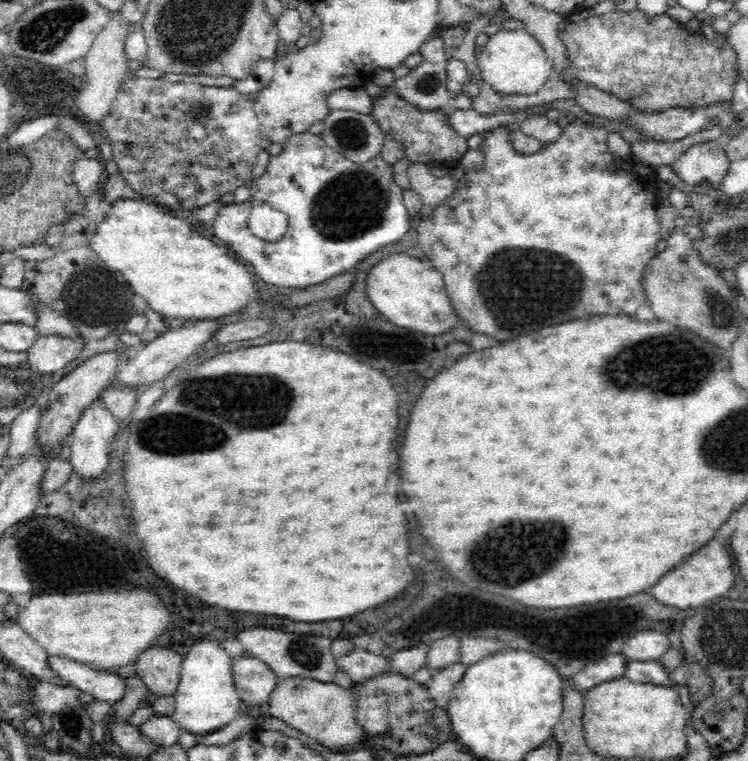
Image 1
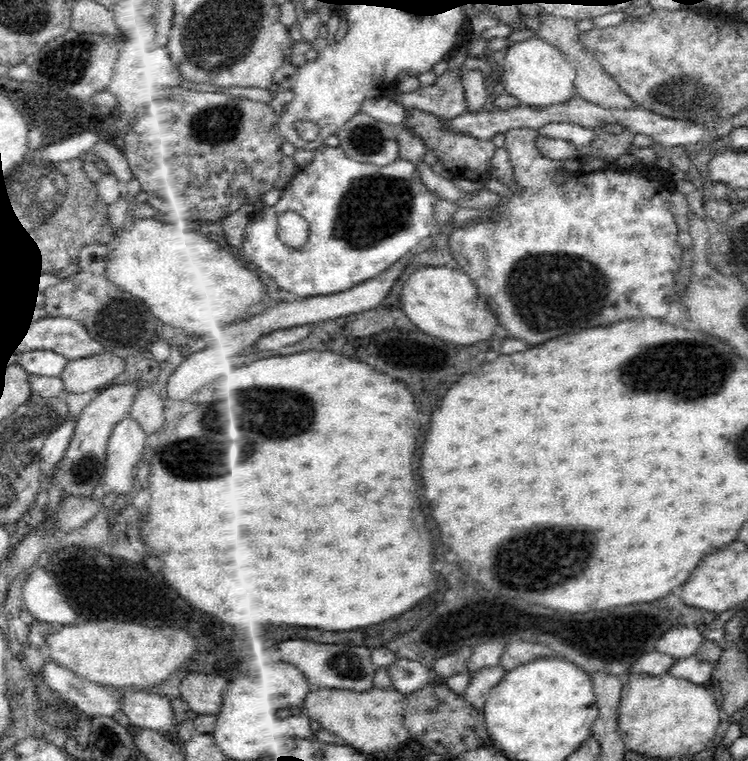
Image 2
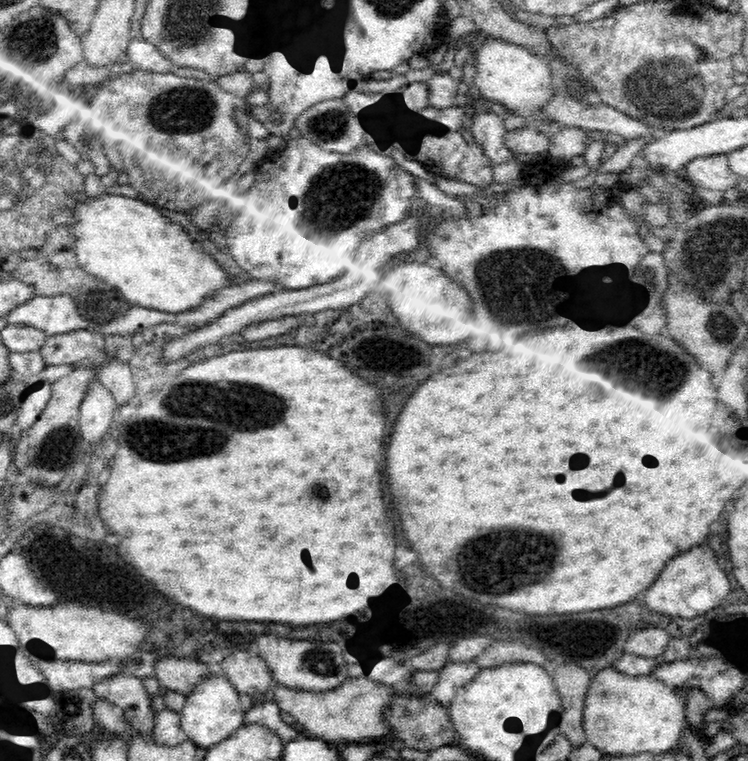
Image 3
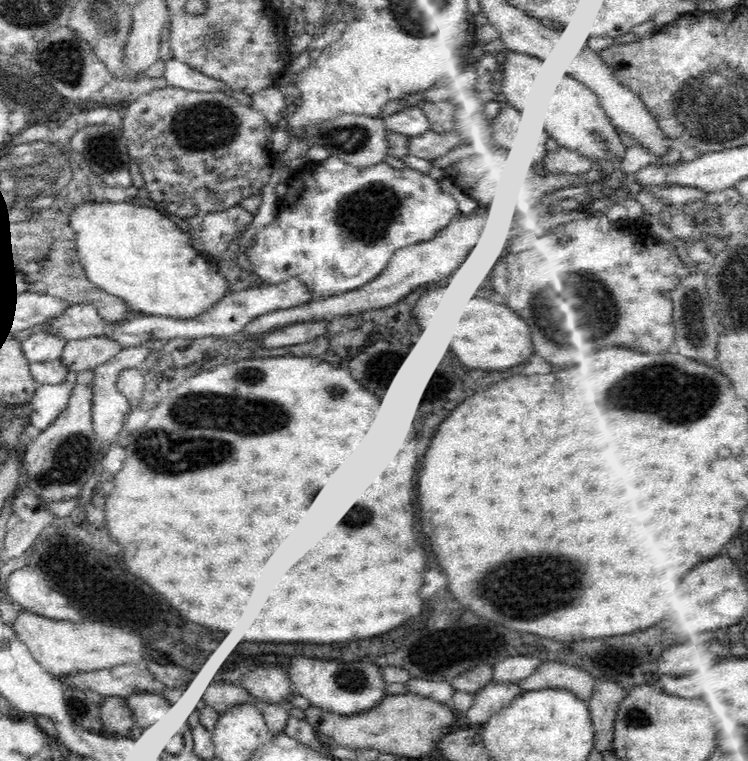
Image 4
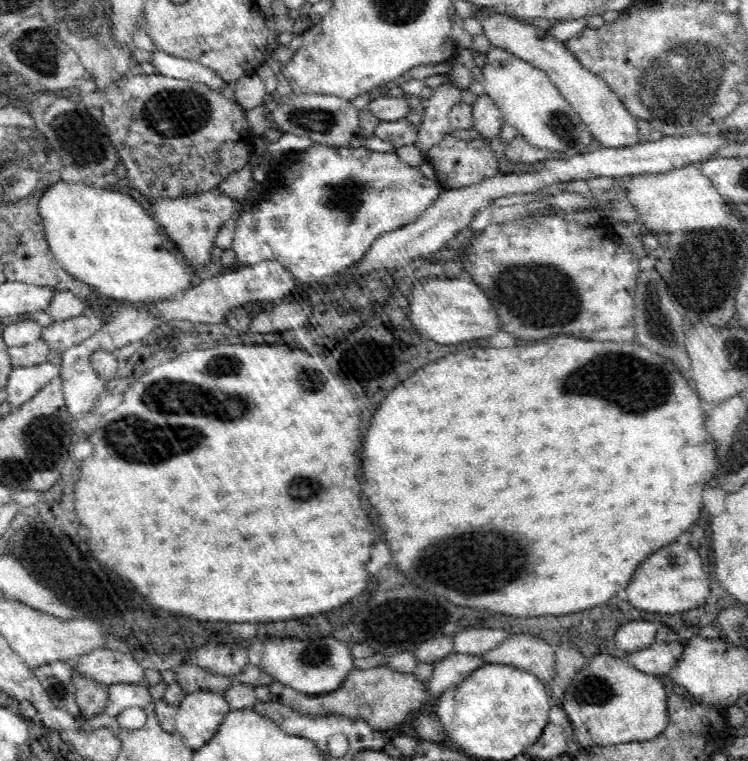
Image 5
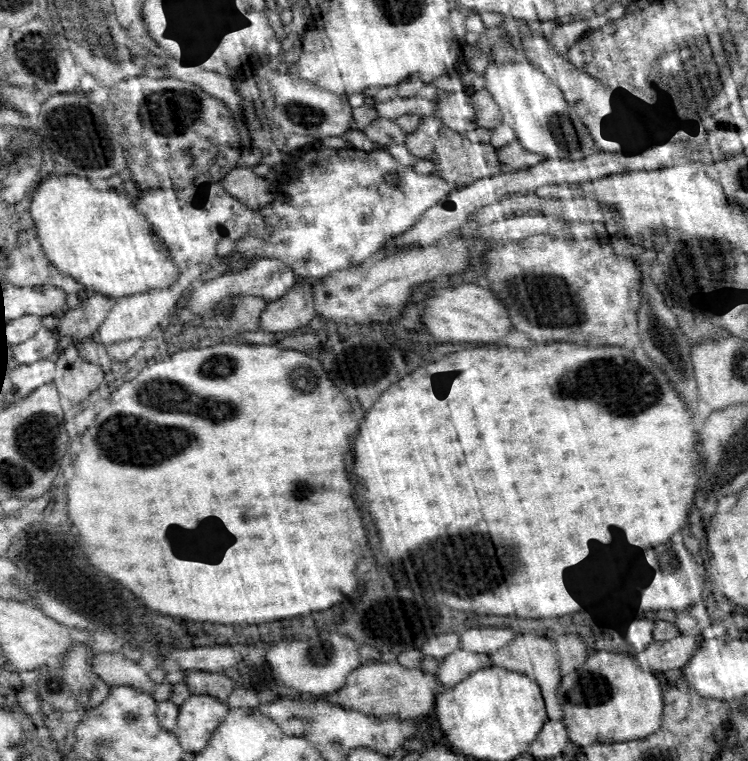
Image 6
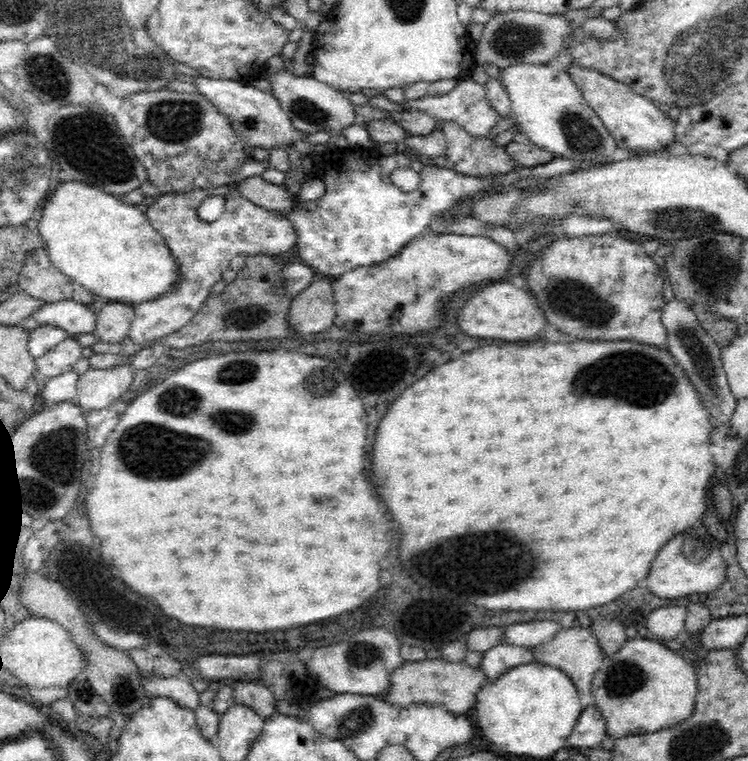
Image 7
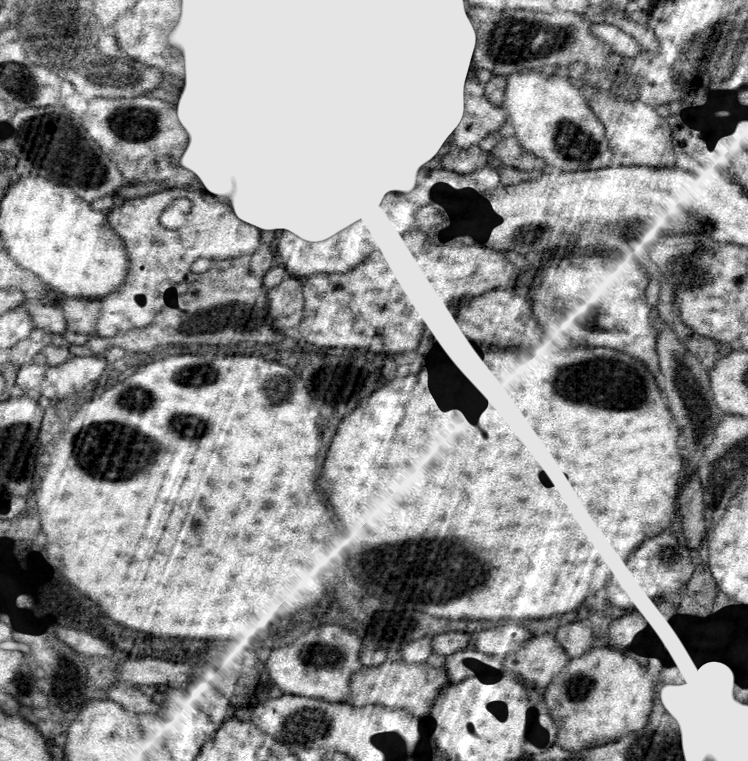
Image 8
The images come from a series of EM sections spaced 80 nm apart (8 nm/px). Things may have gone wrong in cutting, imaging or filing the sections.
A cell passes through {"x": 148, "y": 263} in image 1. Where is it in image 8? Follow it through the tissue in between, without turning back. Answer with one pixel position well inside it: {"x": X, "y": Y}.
{"x": 47, "y": 229}

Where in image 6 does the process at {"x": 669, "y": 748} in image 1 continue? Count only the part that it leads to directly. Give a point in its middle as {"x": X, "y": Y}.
{"x": 609, "y": 699}

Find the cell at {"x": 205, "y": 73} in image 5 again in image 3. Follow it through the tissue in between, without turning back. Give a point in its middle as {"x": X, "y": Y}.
{"x": 143, "y": 56}

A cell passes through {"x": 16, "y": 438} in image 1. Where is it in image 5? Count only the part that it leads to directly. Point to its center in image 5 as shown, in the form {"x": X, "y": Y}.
{"x": 24, "y": 384}

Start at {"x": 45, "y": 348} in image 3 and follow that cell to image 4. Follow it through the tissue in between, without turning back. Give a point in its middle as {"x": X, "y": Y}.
{"x": 79, "y": 356}

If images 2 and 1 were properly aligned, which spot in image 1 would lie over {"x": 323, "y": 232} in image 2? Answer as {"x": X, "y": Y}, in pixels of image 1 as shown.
{"x": 297, "y": 223}

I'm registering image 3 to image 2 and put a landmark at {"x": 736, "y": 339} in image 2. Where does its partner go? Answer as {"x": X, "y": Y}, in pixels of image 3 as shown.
{"x": 700, "y": 338}

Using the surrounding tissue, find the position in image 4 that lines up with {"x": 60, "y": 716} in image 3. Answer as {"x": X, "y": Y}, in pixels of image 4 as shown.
{"x": 71, "y": 724}

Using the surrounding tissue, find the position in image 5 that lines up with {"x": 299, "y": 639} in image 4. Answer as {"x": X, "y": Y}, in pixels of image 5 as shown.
{"x": 263, "y": 617}

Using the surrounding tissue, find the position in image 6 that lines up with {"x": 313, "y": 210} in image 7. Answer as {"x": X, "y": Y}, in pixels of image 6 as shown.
{"x": 297, "y": 206}

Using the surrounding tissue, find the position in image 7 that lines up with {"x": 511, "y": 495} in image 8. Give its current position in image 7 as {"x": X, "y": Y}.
{"x": 542, "y": 489}

